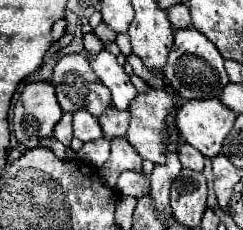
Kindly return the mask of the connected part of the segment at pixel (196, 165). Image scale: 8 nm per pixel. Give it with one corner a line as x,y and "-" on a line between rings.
182,144
178,148
178,154
180,154
182,168
190,168
190,170
202,172
202,168
204,168
204,156
196,148
192,148
190,144

